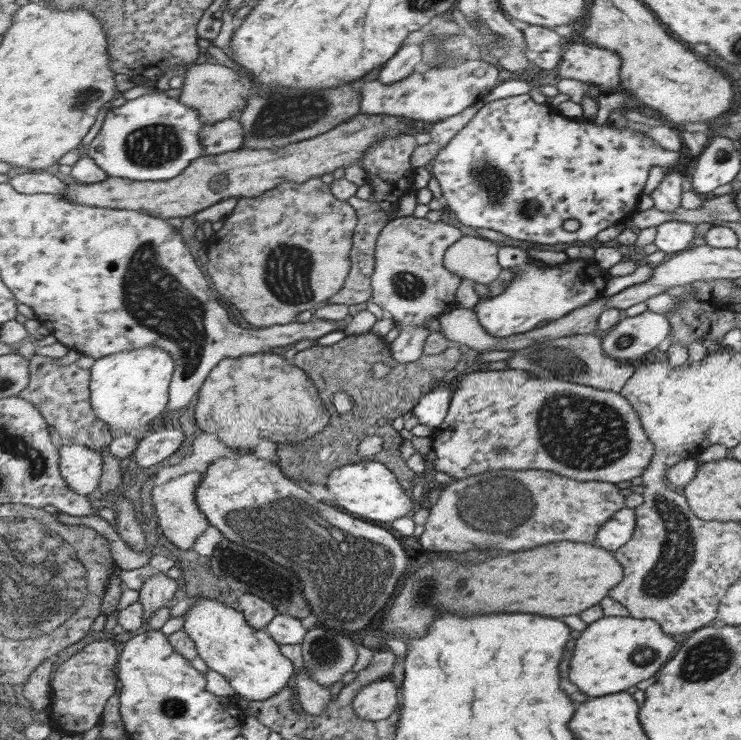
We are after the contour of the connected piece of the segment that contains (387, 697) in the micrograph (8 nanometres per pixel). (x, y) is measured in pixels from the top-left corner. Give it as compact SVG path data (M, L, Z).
M379 680L362 688L354 698L355 712L373 722L390 718L401 705L401 690L393 680Z

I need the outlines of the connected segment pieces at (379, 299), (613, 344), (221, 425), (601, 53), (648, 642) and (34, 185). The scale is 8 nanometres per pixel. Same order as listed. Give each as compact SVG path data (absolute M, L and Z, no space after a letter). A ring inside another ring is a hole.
M413 214L406 217L393 217L381 231L376 246L376 269L372 276L374 304L381 306L383 312L389 310L395 320L411 326L421 326L430 320L441 320L443 314L455 310L456 294L464 279L444 265L447 249L463 238L463 232L455 226L442 221L430 222L427 218L417 218Z
M643 312L635 318L623 318L602 339L605 354L622 363L641 364L647 352L655 349L667 336L669 323L659 314Z
M267 351L221 361L201 387L195 418L199 427L217 434L227 447L239 452L255 452L255 447L263 441L281 446L315 437L331 422L331 412L325 409L319 387L303 367L295 362L290 364L283 355Z
M573 42L565 49L562 55L562 61L558 66L558 77L573 78L587 84L592 83L599 86L602 92L610 92L622 84L621 69L624 60L620 54L603 47L591 48L581 42Z
M610 616L596 620L577 640L571 660L571 680L589 696L607 696L629 690L651 678L671 656L675 642L665 636L660 623L631 616Z
M29 171L15 175L7 183L21 194L64 194L69 184L65 184L47 171Z

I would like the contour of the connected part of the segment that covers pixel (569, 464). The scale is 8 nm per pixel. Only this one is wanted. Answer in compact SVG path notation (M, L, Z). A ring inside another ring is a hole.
M516 369L501 371L479 371L458 378L454 383L454 393L448 415L443 424L436 427L432 439L432 450L435 452L437 462L435 469L444 472L455 479L476 476L493 470L545 470L577 479L578 481L625 482L633 480L644 472L652 460L653 444L644 434L645 430L640 417L634 409L632 402L625 395L617 391L601 390L592 386L580 386L569 382L561 382L561 378L535 378L527 372Z

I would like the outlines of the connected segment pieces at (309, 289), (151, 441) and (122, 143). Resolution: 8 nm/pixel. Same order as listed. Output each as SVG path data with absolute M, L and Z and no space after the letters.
M316 176L303 184L298 182L284 182L273 190L262 194L259 197L239 199L235 210L224 220L223 227L215 232L206 244L208 254L207 270L210 278L214 282L214 288L221 293L229 303L235 305L243 318L255 327L268 327L271 325L287 325L294 322L297 317L307 310L315 311L321 305L328 303L330 298L336 296L348 280L349 270L351 270L351 250L353 250L353 236L355 236L355 226L357 226L357 214L355 208L347 201L341 200L332 193L331 185L325 184L321 177Z
M163 427L154 428L148 436L141 439L141 444L134 451L136 462L141 468L155 466L167 460L169 456L173 456L181 448L183 440L185 440L185 434L182 429L169 431Z
M155 88L155 93L141 95L109 110L87 156L94 158L109 177L131 181L171 181L193 161L205 156L200 141L205 124L197 109Z

